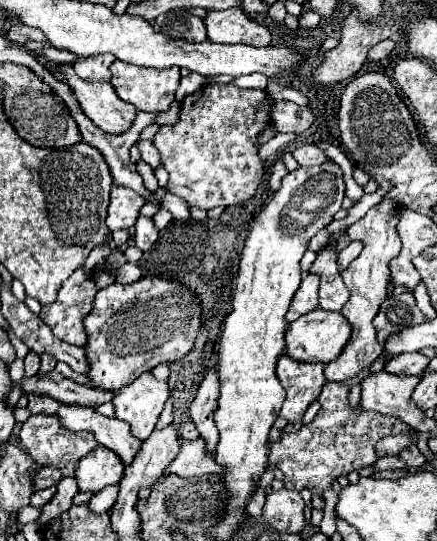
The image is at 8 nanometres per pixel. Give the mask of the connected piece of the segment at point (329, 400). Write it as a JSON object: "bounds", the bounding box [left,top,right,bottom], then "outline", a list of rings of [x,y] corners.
{"bounds":[270,384,414,494],"outline":[[[326,384],[318,398],[320,410],[316,418],[300,430],[282,434],[280,442],[272,442],[270,464],[276,464],[284,472],[284,488],[296,492],[308,488],[314,494],[322,494],[338,476],[374,464],[380,458],[376,450],[376,442],[380,438],[414,432],[400,418],[366,410],[354,412],[350,408],[348,394],[350,388],[346,384]]]}

